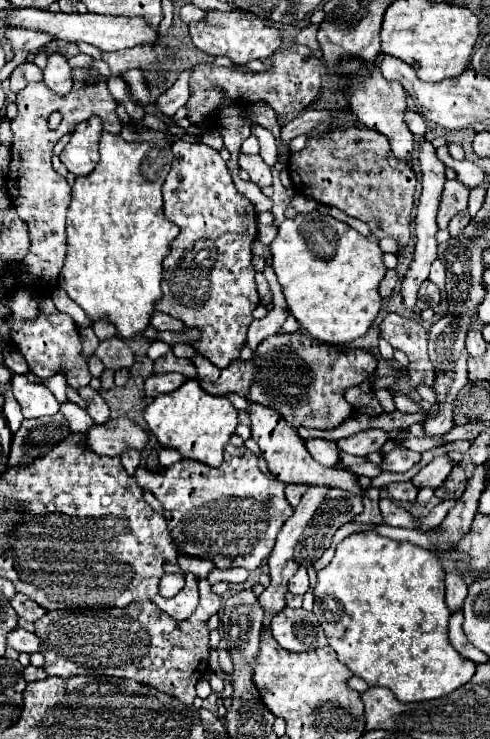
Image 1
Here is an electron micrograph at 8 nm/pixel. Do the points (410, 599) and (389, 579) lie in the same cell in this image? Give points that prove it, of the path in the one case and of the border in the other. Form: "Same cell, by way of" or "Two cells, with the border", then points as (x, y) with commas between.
Same cell, by way of (400, 590)

